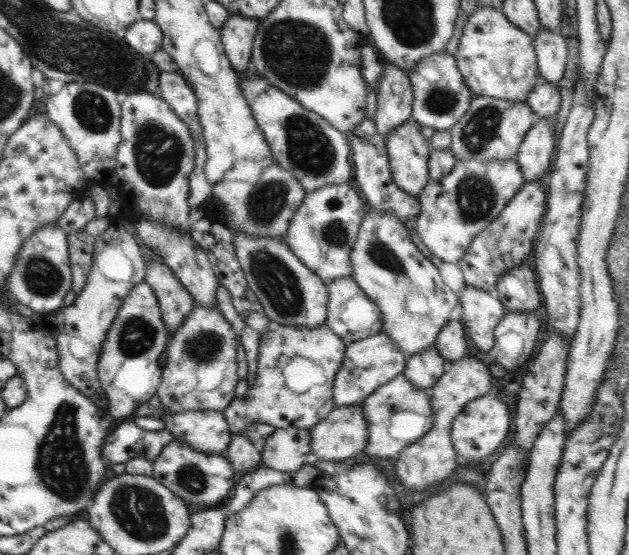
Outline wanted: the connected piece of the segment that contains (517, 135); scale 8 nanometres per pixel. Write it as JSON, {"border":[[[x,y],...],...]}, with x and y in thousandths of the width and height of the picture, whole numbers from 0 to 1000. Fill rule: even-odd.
{"border":[[[757,171],[746,196],[715,229],[719,258],[712,270],[728,290],[757,286],[768,294],[819,285],[835,241],[855,222],[857,211],[836,182],[806,182]]]}

